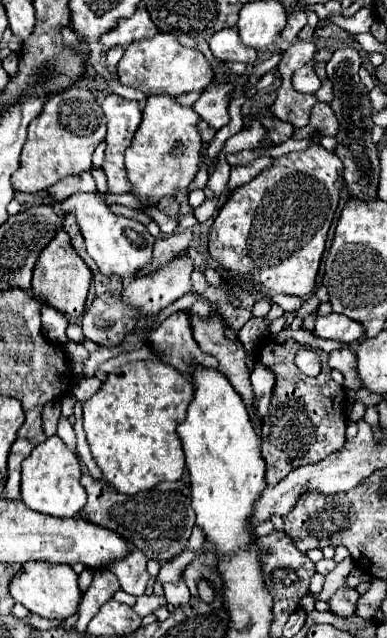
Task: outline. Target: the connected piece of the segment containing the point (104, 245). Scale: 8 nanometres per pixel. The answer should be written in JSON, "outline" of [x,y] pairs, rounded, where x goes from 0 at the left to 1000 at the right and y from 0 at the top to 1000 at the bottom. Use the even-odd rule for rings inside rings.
{"outline":[[[194,303],[158,318],[163,334],[194,334],[209,365],[220,371],[225,397],[245,406],[271,434],[302,431],[318,444],[359,434],[359,425],[390,412],[401,371],[380,362],[380,353],[354,343],[318,337],[292,337],[276,321],[251,309],[251,303]]]}

